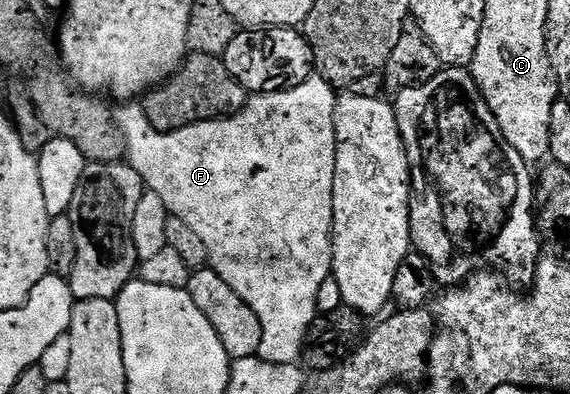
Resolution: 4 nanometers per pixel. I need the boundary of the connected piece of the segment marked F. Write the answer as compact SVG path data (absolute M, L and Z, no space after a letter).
M311 77L307 81L303 81L297 87L286 87L284 91L267 91L264 93L254 94L252 97L246 98L245 108L237 111L233 115L227 115L223 119L212 119L211 121L199 121L195 125L187 125L183 129L175 129L174 131L156 131L151 125L151 121L147 121L144 108L136 102L129 101L124 104L125 107L120 112L116 112L115 118L121 125L122 131L125 133L127 140L127 162L133 166L139 173L141 180L145 182L148 190L159 193L159 197L163 197L163 201L167 205L170 215L179 217L179 221L187 221L187 225L191 225L191 229L195 229L195 234L202 239L203 245L207 245L207 253L209 254L208 266L213 268L215 273L219 273L219 277L223 277L223 281L227 281L227 285L231 285L231 289L235 289L239 293L239 297L243 297L243 301L247 301L247 305L251 305L251 309L255 309L255 313L259 317L260 324L263 325L263 339L257 350L258 358L273 364L293 364L301 359L302 349L305 346L306 334L317 318L319 312L317 309L317 298L319 297L319 289L323 285L323 281L327 281L333 274L333 247L332 247L332 185L335 182L335 161L336 161L336 135L335 121L333 114L335 113L335 105L338 98L338 92L332 83L328 83L326 79L320 77Z

